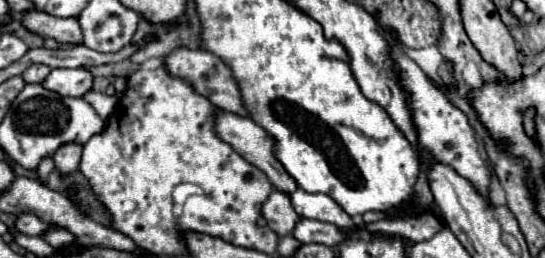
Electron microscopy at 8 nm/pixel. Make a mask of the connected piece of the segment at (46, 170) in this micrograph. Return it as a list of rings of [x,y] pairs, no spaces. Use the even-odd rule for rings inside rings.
[[[51,157],[44,158],[37,168],[37,173],[39,180],[44,184],[47,185],[47,178],[52,170],[54,170],[55,165],[54,161]]]

